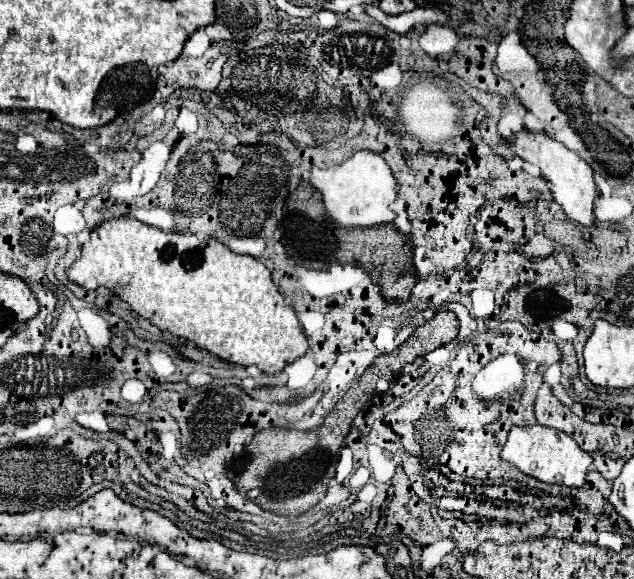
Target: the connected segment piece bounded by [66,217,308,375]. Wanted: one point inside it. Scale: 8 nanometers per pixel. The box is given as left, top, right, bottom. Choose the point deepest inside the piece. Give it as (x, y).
(226, 303)

